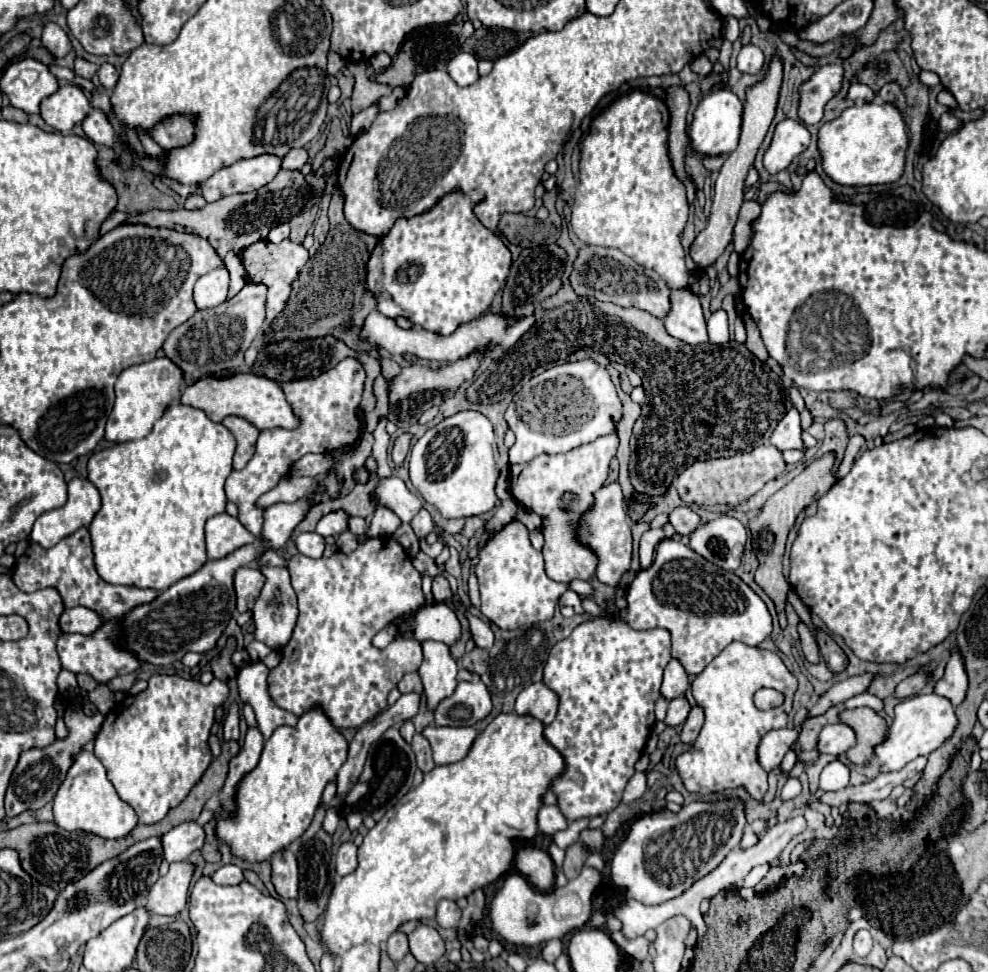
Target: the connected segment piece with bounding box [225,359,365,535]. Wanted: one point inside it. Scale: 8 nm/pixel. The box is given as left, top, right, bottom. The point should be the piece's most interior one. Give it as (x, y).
(328, 406)

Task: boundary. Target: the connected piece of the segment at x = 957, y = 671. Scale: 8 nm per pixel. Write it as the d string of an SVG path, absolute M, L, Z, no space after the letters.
M951 649L951 659L945 667L945 677L941 677L935 683L933 693L949 699L953 707L957 707L965 699L967 671L965 671L965 663L963 663L963 657L961 657L959 649Z

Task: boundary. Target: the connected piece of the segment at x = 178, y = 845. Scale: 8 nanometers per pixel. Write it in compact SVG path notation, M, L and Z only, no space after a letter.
M189 821L173 827L169 833L161 835L163 845L163 859L173 861L185 861L193 851L199 851L203 847L205 833L201 825Z

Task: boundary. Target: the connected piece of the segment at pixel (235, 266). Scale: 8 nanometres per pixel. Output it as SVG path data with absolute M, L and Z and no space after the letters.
M229 251L225 255L225 263L227 263L227 271L231 275L231 285L229 285L229 299L233 299L245 285L245 269L241 265L239 259L239 251Z

